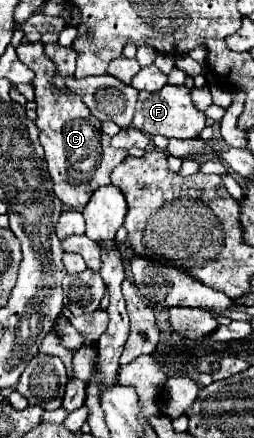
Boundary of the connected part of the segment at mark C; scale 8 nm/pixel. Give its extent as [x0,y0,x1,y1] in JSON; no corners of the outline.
[16,44,128,208]

